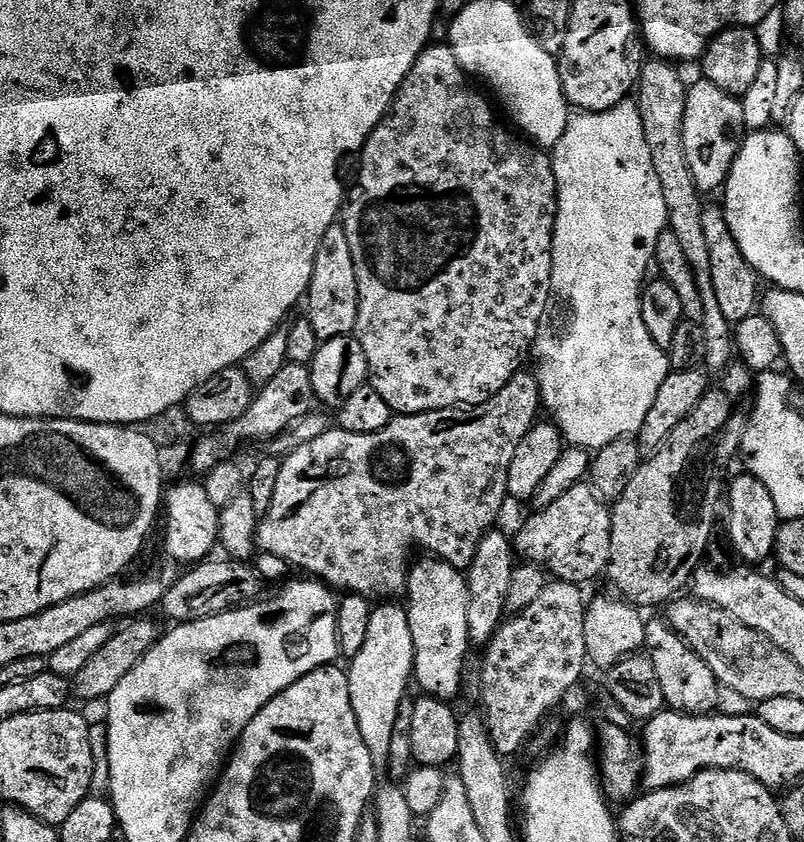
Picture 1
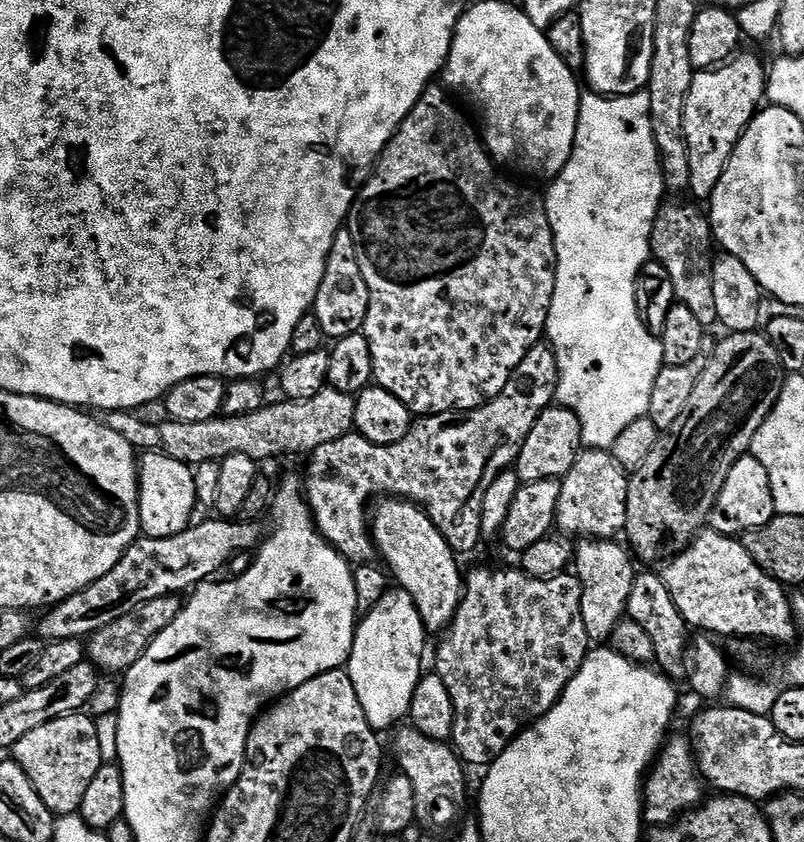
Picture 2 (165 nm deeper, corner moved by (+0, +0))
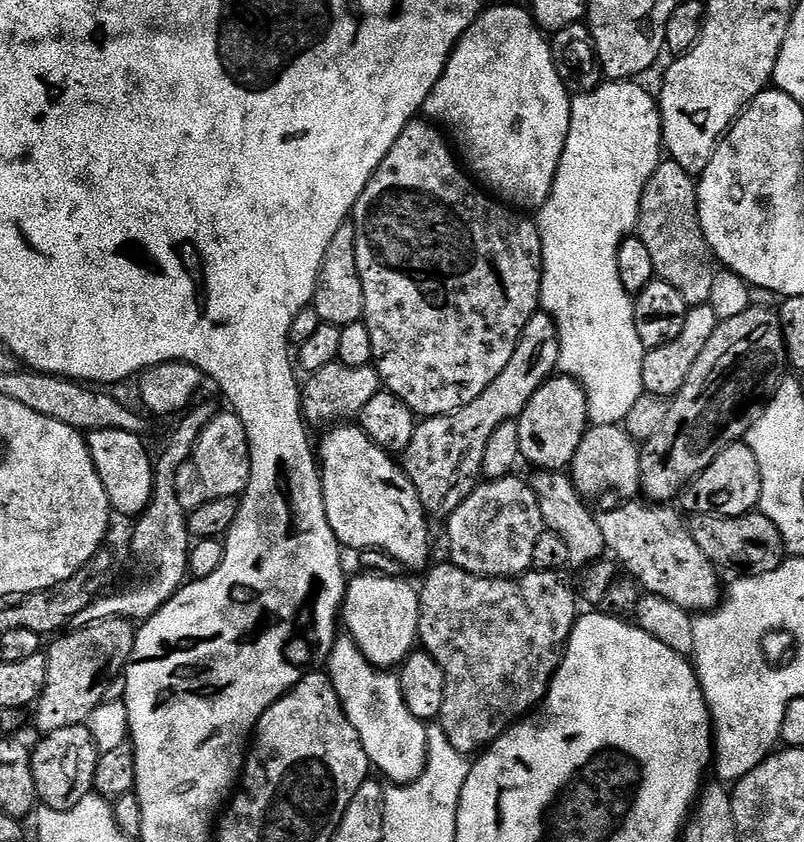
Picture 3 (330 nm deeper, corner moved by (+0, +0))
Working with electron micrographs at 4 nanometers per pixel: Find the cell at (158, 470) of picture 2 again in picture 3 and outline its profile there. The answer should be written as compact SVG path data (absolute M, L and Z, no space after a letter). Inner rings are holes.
M98 430L87 433L90 458L94 458L94 466L98 470L98 478L102 478L102 486L106 486L108 501L117 517L139 517L152 497L156 469L153 457L148 457L139 435L126 430Z

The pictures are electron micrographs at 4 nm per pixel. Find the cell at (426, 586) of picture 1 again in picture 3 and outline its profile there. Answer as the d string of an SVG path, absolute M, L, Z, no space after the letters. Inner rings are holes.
M336 426L325 431L323 436L324 441L318 444L320 481L326 502L326 518L330 522L330 530L334 530L337 542L345 549L376 548L379 552L390 554L405 569L427 569L430 564L428 561L430 520L418 498L418 490L414 490L414 482L410 482L403 467L397 461L395 464L392 461L395 459L384 449L379 448L359 426Z

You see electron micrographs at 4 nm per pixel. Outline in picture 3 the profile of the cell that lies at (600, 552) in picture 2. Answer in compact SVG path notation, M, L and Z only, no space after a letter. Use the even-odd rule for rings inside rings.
M536 470L531 473L530 483L542 506L544 527L549 532L560 535L570 549L570 565L573 569L583 570L589 564L601 559L606 552L606 538L602 538L602 526L597 513L588 509L589 501L580 495L567 471L545 472Z

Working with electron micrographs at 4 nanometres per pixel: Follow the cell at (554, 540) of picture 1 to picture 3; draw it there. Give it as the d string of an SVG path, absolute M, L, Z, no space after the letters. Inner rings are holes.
M592 424L578 446L570 465L570 475L574 486L585 498L604 496L607 492L617 492L620 498L636 498L641 495L642 462L641 445L619 424Z

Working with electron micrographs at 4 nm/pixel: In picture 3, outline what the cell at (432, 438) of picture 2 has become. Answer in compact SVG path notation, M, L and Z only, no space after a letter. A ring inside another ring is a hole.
M538 311L530 318L530 322L526 322L526 330L522 330L518 338L517 348L514 350L510 364L502 374L498 375L498 378L495 378L494 382L490 383L490 386L487 386L476 401L470 402L465 408L458 409L456 412L421 419L413 427L410 446L402 454L402 467L410 482L414 482L414 490L418 490L418 498L429 517L447 518L454 510L458 510L458 506L462 506L462 502L466 502L466 498L475 490L481 479L482 454L486 454L486 442L490 442L490 434L494 434L494 430L498 430L498 426L502 426L507 420L516 420L522 414L522 410L526 410L530 398L534 398L537 390L547 380L552 379L559 366L558 326L549 312Z

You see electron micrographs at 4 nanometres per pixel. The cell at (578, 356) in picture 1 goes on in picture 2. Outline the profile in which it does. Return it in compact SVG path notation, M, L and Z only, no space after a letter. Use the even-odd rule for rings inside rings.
M647 91L635 92L629 96L581 95L578 130L574 138L574 150L570 154L570 162L566 162L566 166L547 185L547 188L548 196L546 192L544 205L548 211L548 221L552 227L554 242L556 243L556 281L554 282L554 298L550 302L546 340L547 343L552 345L558 362L556 400L559 407L569 408L569 410L576 413L578 422L582 426L582 445L585 449L603 448L611 450L618 434L622 434L622 430L626 430L626 426L630 426L630 422L638 422L647 417L650 410L650 393L654 390L654 382L658 379L660 371L666 367L662 358L660 338L653 336L651 330L644 325L636 305L636 279L652 256L654 218L666 196L664 172L660 168L660 152L656 148L654 130L650 122L650 98Z

